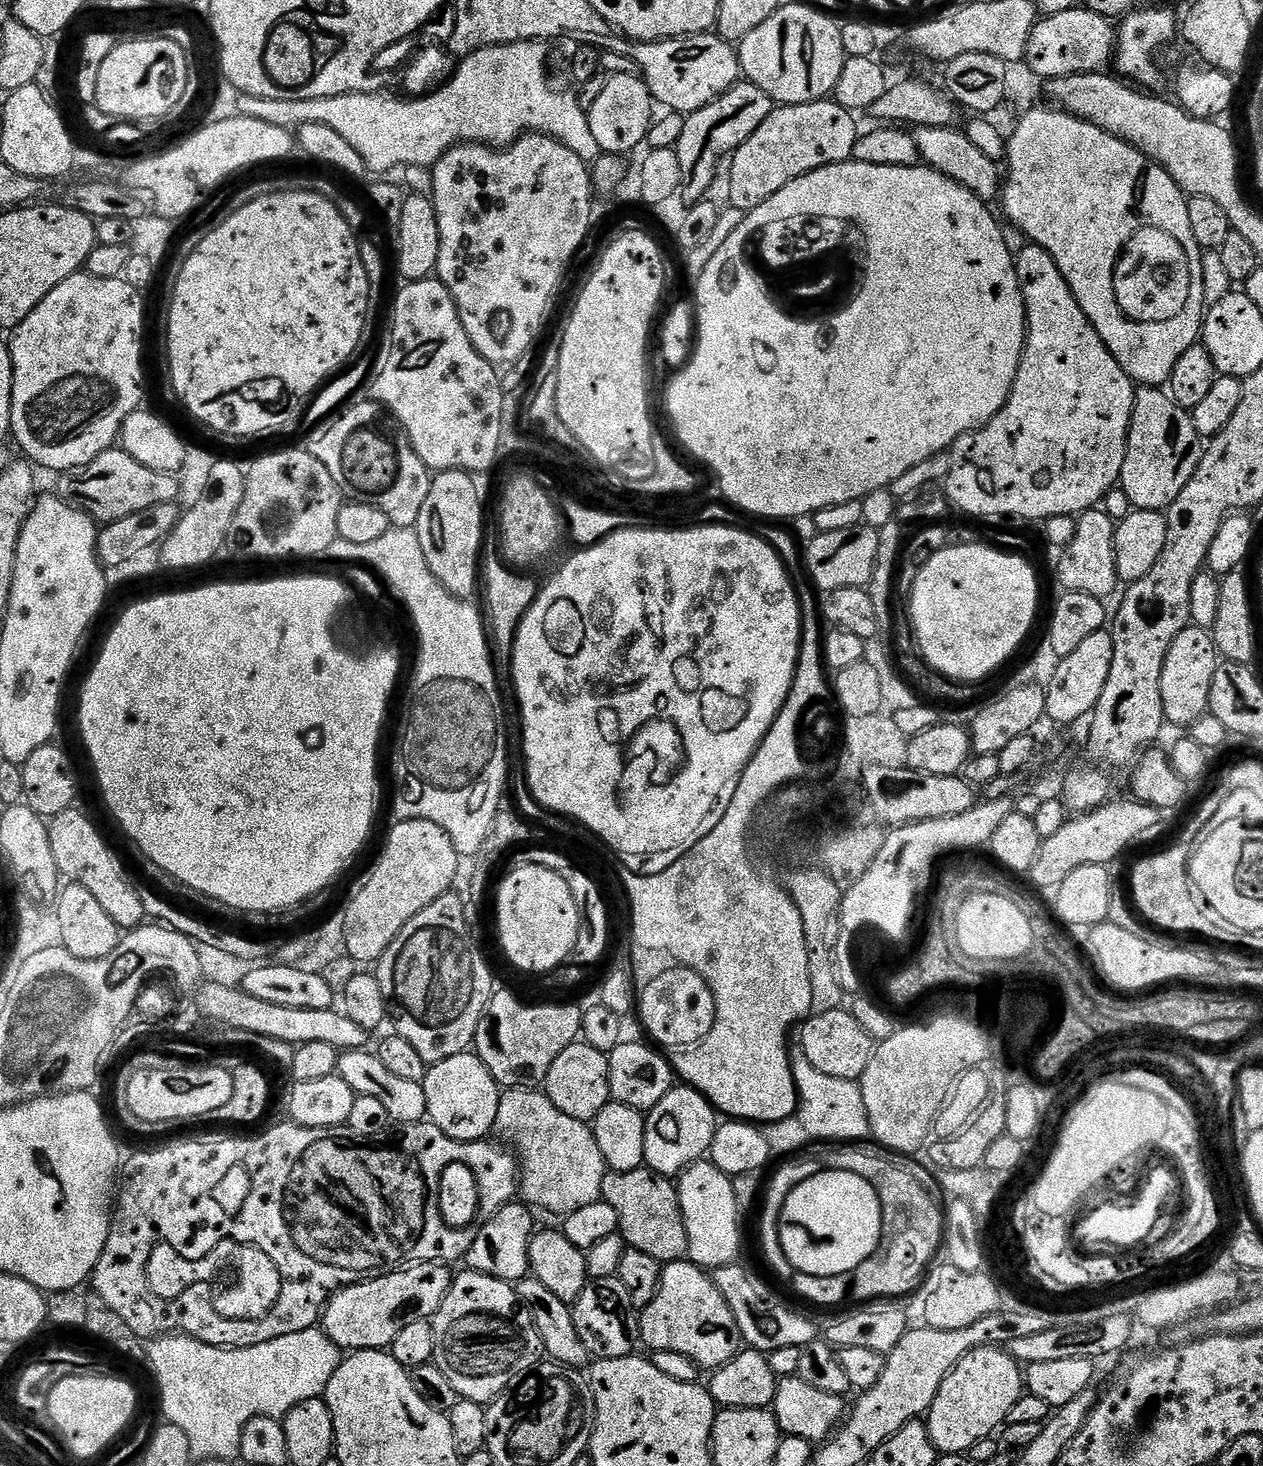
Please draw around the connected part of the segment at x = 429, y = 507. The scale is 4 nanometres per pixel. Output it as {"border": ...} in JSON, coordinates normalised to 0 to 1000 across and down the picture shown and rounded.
{"border":[[[347,322],[343,324],[340,337],[337,337],[337,342],[334,344],[334,351],[331,351],[331,356],[328,362],[331,364],[331,370],[334,370],[334,378],[337,378],[337,383],[350,397],[350,400],[360,407],[373,407],[373,404],[378,401],[378,383],[382,379],[380,370],[383,368],[383,347],[380,344],[380,336],[377,334],[373,322]]]}

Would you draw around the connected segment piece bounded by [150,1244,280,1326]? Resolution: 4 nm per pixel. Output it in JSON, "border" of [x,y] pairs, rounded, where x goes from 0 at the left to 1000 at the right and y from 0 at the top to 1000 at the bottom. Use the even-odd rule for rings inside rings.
{"border":[[[176,849],[168,858],[162,859],[162,861],[157,861],[157,862],[152,862],[143,857],[139,857],[135,851],[125,851],[122,858],[120,858],[120,862],[119,862],[119,872],[120,872],[120,876],[124,879],[124,881],[127,881],[127,888],[130,889],[143,889],[143,884],[146,880],[149,880],[150,877],[157,876],[158,872],[165,872],[168,870],[168,865],[173,865],[174,862],[177,862],[181,859],[181,862],[185,862],[187,865],[193,866],[193,903],[195,905],[203,905],[204,902],[209,902],[211,900],[211,894],[212,891],[217,888],[217,885],[220,884],[220,879],[222,879],[222,874],[220,874],[220,869],[215,864],[215,861],[203,854],[203,853],[198,853],[198,851],[190,851],[187,849]]]}

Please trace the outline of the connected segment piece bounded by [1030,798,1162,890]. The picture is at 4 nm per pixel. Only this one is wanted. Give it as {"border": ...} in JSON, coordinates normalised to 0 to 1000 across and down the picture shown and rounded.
{"border":[[[896,544],[892,545],[884,545],[883,547],[875,548],[873,551],[869,551],[867,554],[852,555],[843,559],[841,566],[838,566],[835,572],[828,572],[825,574],[823,581],[819,588],[817,589],[816,600],[822,605],[833,607],[837,604],[842,603],[846,596],[857,591],[861,589],[880,590],[880,587],[886,581],[892,580],[895,577],[896,572],[902,568],[911,567],[920,557],[918,551],[900,547]]]}

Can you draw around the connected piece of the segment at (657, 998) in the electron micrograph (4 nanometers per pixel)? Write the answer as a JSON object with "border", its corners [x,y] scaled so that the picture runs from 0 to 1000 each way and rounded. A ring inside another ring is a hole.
{"border":[[[545,661],[528,662],[506,677],[505,690],[507,688],[510,701],[520,709],[520,713],[527,712],[527,716],[529,716],[546,715],[559,708],[559,705],[562,705],[562,700],[565,700],[567,694],[565,678],[563,677],[562,673],[554,671],[552,666],[548,666]]]}

